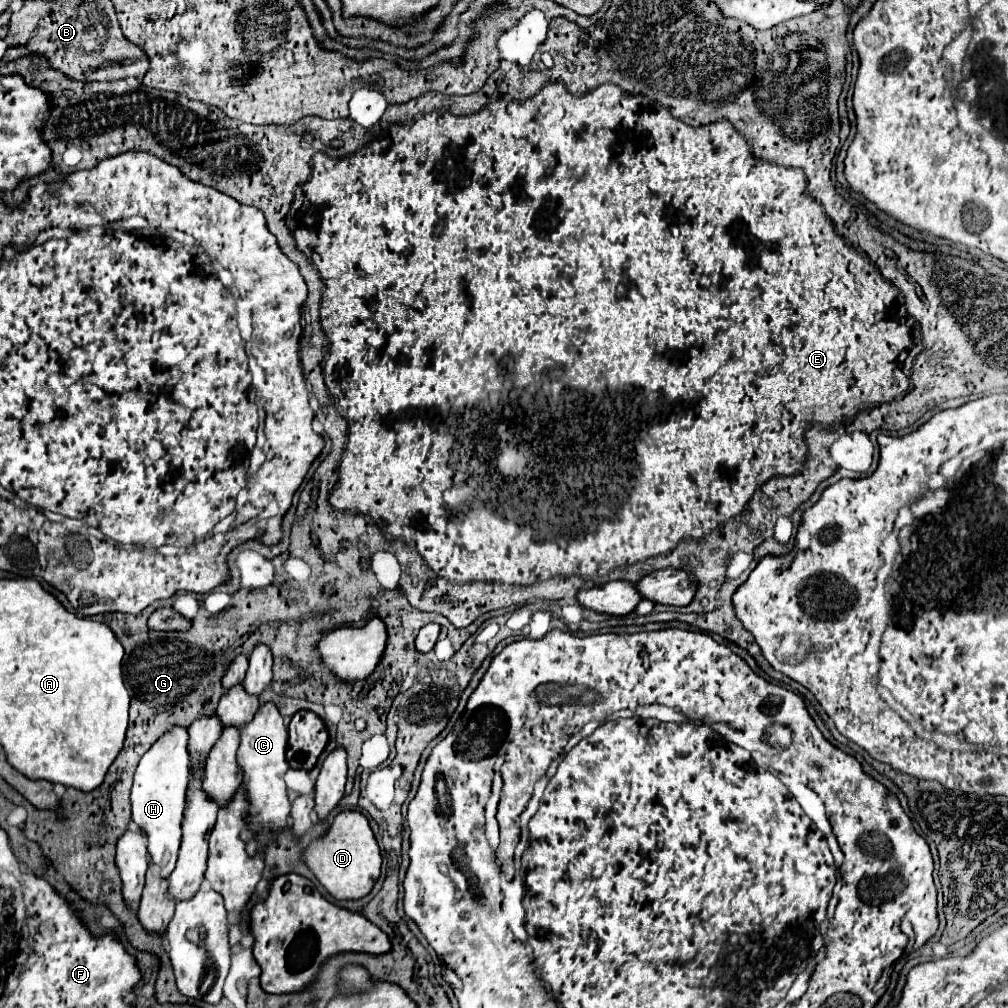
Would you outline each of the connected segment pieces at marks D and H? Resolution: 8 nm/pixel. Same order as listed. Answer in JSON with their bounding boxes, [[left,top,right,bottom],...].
[[302,810,382,900],[132,726,190,878]]

